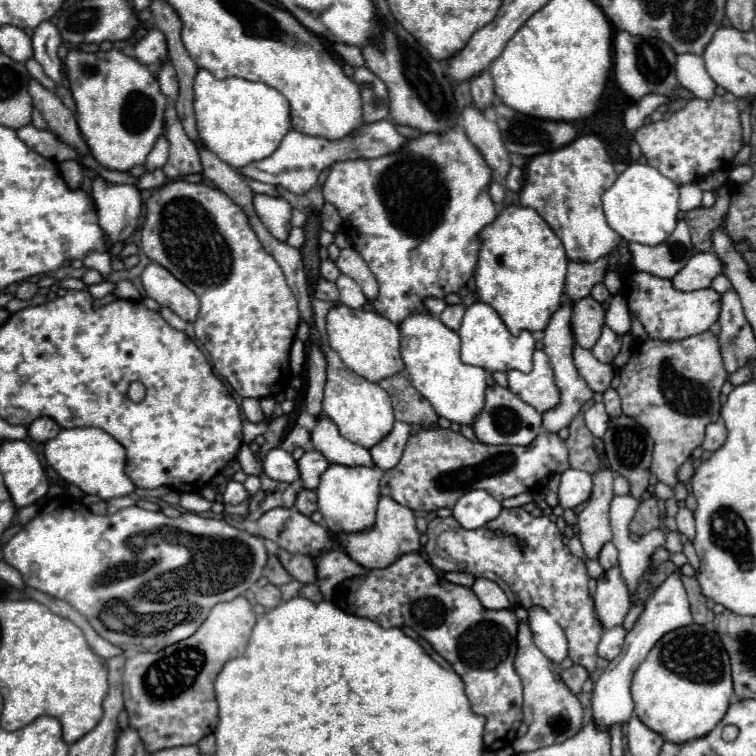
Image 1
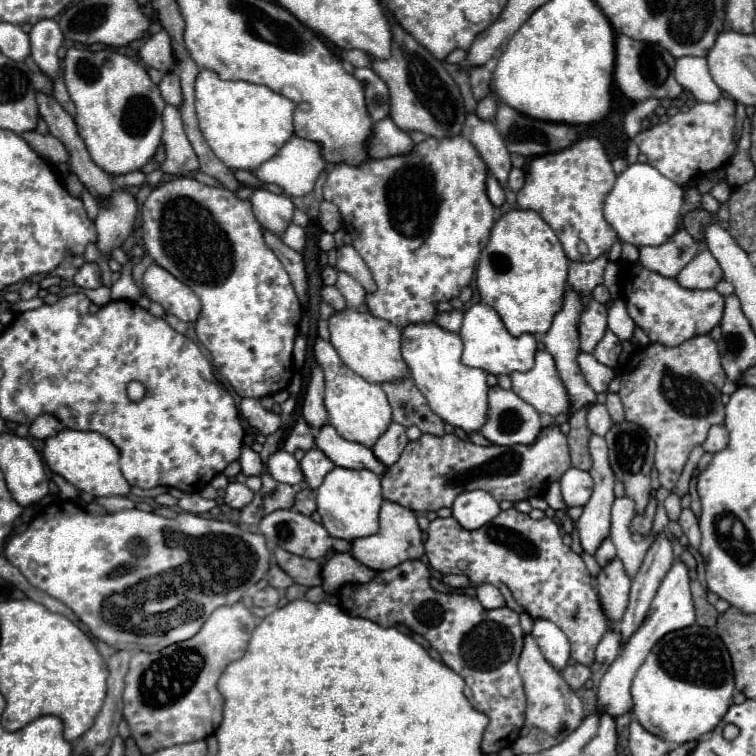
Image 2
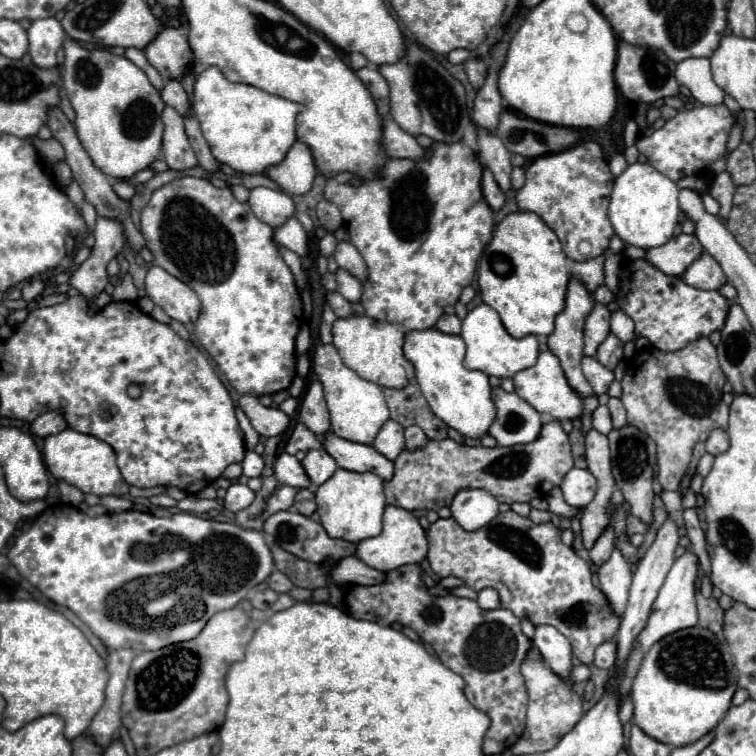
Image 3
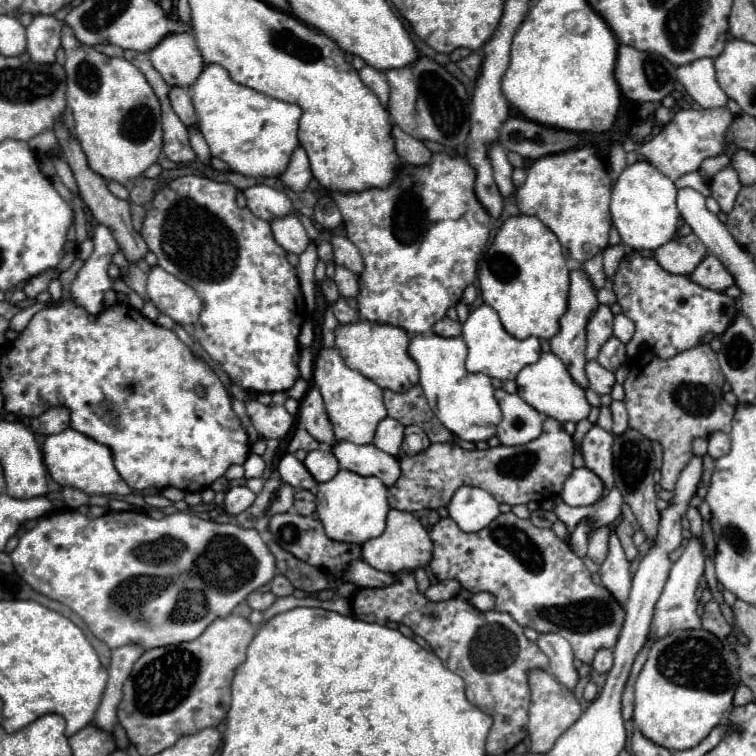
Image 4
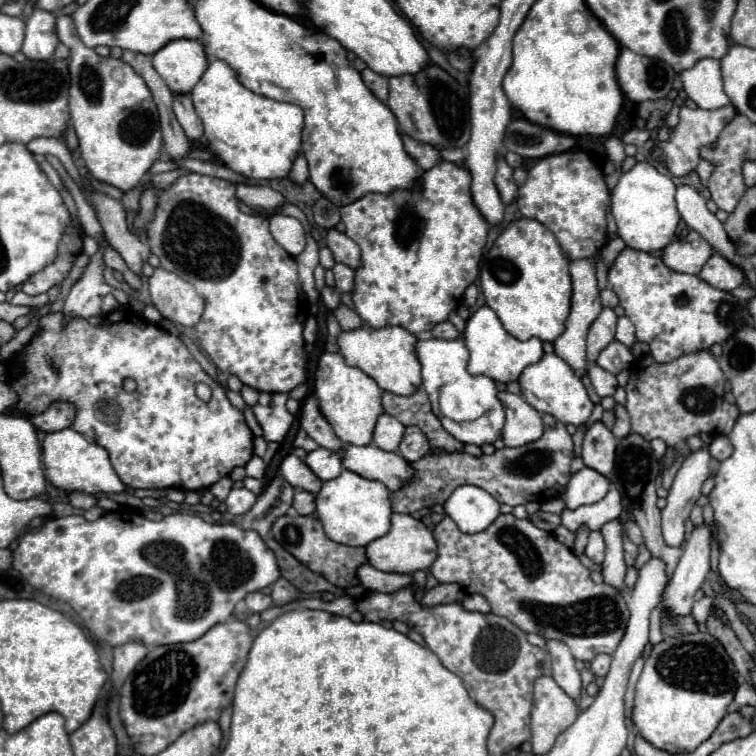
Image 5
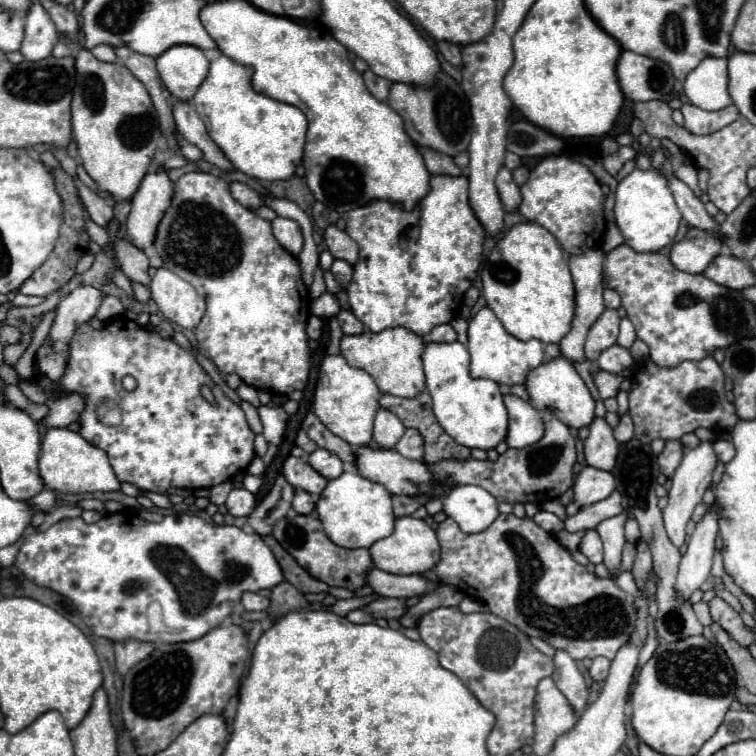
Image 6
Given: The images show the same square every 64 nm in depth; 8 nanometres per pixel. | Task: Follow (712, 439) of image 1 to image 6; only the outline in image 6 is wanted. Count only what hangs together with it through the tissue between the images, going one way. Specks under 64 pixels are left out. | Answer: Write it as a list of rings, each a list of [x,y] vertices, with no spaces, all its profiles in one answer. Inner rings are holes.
[[[716,440],[714,442],[714,452],[716,452],[716,456],[718,456],[718,460],[720,462],[730,462],[732,458],[734,458],[734,454],[736,454],[736,450],[734,450],[734,444],[732,442],[728,442],[728,440]]]

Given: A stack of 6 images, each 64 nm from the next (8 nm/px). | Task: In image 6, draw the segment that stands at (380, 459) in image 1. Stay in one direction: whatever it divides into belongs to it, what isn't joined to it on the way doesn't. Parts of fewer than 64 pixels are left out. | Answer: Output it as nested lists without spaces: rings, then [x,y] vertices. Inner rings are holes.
[[[378,408],[374,420],[374,442],[378,442],[382,448],[394,448],[394,444],[402,438],[404,430],[406,428],[396,414],[386,408]]]

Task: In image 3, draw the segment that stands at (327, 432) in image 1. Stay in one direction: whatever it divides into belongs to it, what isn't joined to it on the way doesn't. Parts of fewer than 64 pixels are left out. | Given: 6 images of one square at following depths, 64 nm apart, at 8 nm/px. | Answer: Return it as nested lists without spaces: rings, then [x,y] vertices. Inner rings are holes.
[[[328,432],[328,436],[324,436],[324,446],[326,446],[328,454],[336,460],[336,464],[344,470],[374,472],[384,482],[392,480],[392,476],[394,476],[394,462],[388,460],[384,454],[380,454],[374,446],[356,444],[356,442],[338,438],[332,432]]]

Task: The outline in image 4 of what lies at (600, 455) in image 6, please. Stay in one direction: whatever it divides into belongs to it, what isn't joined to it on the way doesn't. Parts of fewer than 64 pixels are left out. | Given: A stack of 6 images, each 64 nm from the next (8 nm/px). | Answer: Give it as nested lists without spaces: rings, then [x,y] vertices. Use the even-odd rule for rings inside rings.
[[[596,424],[588,430],[588,434],[582,440],[582,456],[584,456],[586,468],[590,468],[596,476],[600,476],[600,480],[604,480],[604,486],[606,486],[604,494],[608,494],[608,490],[614,486],[612,444],[614,444],[612,432]]]

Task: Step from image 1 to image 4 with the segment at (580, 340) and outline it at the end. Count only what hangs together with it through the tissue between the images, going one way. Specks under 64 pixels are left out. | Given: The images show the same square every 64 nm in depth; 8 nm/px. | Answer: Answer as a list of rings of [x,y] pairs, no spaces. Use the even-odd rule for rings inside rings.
[[[600,306],[598,312],[588,322],[588,346],[586,346],[586,360],[596,360],[600,348],[612,338],[614,328],[614,314],[608,306]]]

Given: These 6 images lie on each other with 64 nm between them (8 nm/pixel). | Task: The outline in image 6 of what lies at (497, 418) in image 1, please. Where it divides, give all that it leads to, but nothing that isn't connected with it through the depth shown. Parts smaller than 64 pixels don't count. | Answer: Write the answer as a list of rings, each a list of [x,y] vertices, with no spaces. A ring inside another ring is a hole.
[[[514,394],[504,396],[504,404],[510,416],[506,444],[510,448],[526,448],[536,444],[544,436],[544,422],[540,412]]]

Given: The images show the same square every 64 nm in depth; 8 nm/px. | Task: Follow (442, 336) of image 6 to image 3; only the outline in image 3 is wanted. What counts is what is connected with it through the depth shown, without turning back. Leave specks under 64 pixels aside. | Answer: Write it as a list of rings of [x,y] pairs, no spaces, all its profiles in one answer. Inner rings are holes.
[[[440,316],[440,320],[436,322],[436,330],[440,330],[440,332],[444,332],[444,334],[460,334],[460,320],[458,320],[458,316]]]

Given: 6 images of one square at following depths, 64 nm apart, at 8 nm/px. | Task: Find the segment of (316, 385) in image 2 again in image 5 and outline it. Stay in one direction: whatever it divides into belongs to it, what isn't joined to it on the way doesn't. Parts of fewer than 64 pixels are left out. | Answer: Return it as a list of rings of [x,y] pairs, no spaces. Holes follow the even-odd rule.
[[[310,396],[308,400],[304,400],[302,420],[300,420],[300,422],[302,422],[302,428],[308,432],[308,436],[318,442],[318,446],[342,454],[344,442],[332,432],[332,426],[320,416],[316,396]]]

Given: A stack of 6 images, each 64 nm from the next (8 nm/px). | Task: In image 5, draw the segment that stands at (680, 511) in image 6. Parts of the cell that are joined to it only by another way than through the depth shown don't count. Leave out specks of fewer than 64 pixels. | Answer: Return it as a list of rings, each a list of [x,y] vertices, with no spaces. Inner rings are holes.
[[[708,448],[690,452],[676,472],[674,484],[668,492],[668,504],[662,510],[662,532],[670,546],[682,546],[684,542],[684,522],[688,520],[692,508],[702,496],[702,484],[710,478],[712,456]]]

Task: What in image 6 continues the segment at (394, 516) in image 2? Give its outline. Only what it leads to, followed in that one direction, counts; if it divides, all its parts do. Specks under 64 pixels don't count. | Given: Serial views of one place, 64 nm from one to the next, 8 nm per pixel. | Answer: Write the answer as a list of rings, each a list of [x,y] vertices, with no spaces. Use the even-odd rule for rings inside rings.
[[[412,516],[396,518],[394,532],[388,538],[372,544],[370,552],[374,566],[390,574],[426,574],[440,562],[440,542],[434,528],[430,528],[424,520],[416,520]]]

